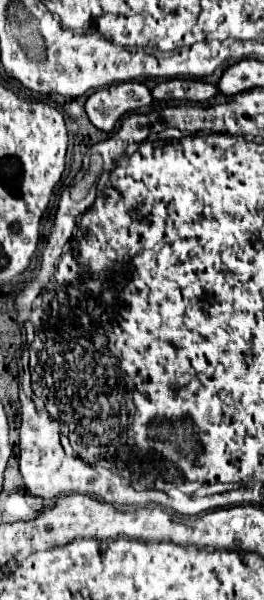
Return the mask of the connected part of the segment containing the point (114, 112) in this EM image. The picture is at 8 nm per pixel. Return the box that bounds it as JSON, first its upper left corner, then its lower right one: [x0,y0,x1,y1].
[86,81,152,131]

